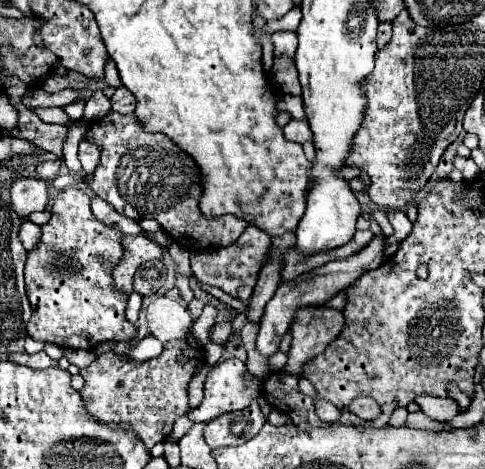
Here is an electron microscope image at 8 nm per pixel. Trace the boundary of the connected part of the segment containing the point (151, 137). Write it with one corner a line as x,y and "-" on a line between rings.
112,111
90,125
88,137
100,147
100,165
94,171
90,189
96,197
110,203
118,213
130,219
156,219
182,247
226,247
244,233
246,221
234,215
204,217
200,213
202,175
196,161
186,155
168,135
150,133
134,113
120,115

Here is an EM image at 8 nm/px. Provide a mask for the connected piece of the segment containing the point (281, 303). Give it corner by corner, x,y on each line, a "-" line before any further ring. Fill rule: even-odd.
384,235
374,237
372,243
366,249
362,249
358,255
352,255
350,259
330,261
322,267
316,267
314,271
308,271
306,275
298,275
296,279
282,283
278,287
278,291
274,293
274,297
266,303
266,309
264,309
264,315
262,315
262,321
260,321
260,331
258,331
258,337
256,337
256,351
260,355
264,355
266,359
270,359
278,351
280,339
290,329
290,323
294,321
294,315
296,315
298,309
308,307
308,305
314,305
314,307
322,305
336,291
350,287
366,271
380,267
382,261
384,261

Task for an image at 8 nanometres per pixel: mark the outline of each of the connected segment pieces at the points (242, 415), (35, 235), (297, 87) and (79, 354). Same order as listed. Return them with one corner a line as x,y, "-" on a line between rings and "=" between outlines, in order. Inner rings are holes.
252,399
252,403
246,409
224,413
212,419
204,429
204,439
212,449
226,445
242,445
248,439
252,439
264,423
266,417
260,411
258,401
=
22,221
18,237
20,237
22,245
26,247
26,251
30,251
30,249
36,247
36,243
40,239
40,227
36,223
32,223
32,221
=
286,59
274,61
274,79
280,83
280,87
290,95
300,95
301,85
298,83
298,71
294,69
294,63
286,63
=
66,351
66,357
70,363
84,369
86,365
90,365
96,359
96,353
94,351

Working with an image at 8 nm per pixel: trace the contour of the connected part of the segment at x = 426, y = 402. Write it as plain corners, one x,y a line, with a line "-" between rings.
420,395
416,397
416,403
430,419
436,419
436,421
450,421
452,417
458,415
458,403
450,397

